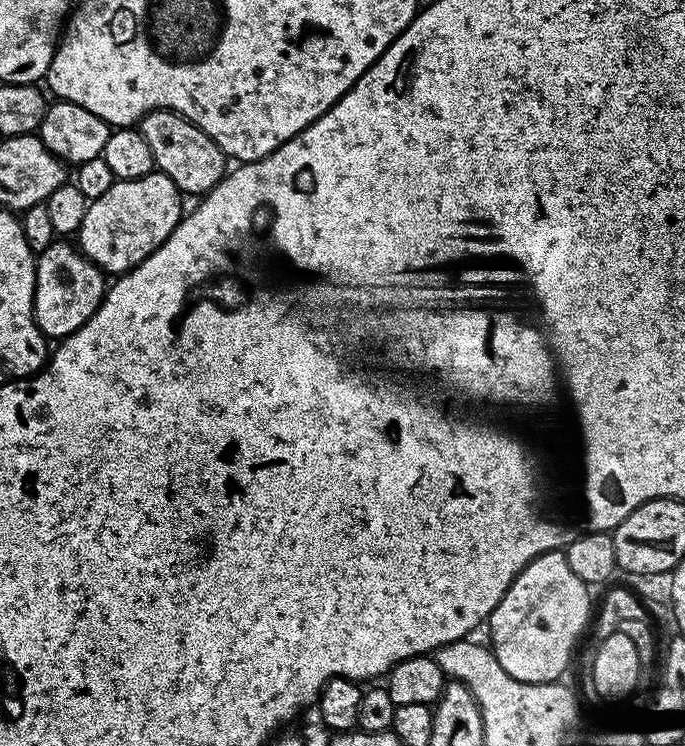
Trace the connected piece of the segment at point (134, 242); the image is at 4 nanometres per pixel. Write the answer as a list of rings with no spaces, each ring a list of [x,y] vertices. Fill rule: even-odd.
[[[159,170],[142,178],[117,180],[102,198],[89,203],[78,233],[78,247],[105,274],[129,272],[170,238],[182,215],[180,199],[182,193],[176,183]]]

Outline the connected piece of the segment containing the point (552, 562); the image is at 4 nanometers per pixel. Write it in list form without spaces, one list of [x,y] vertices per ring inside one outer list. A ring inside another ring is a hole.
[[[563,551],[543,552],[538,558],[534,558],[526,567],[520,571],[518,578],[514,578],[514,582],[510,586],[510,590],[506,590],[506,594],[502,598],[502,602],[498,602],[498,606],[492,611],[492,615],[486,621],[486,628],[492,631],[492,640],[490,639],[490,647],[492,653],[498,658],[498,662],[502,666],[502,670],[506,670],[506,674],[510,674],[510,678],[518,678],[518,682],[530,682],[531,684],[550,684],[561,679],[560,676],[568,668],[568,663],[572,660],[572,651],[576,648],[576,643],[580,640],[580,635],[584,632],[584,627],[588,624],[588,615],[592,612],[592,596],[589,585],[582,582],[582,578],[578,578],[578,574],[574,574],[574,570],[570,570],[570,562],[566,562]]]

